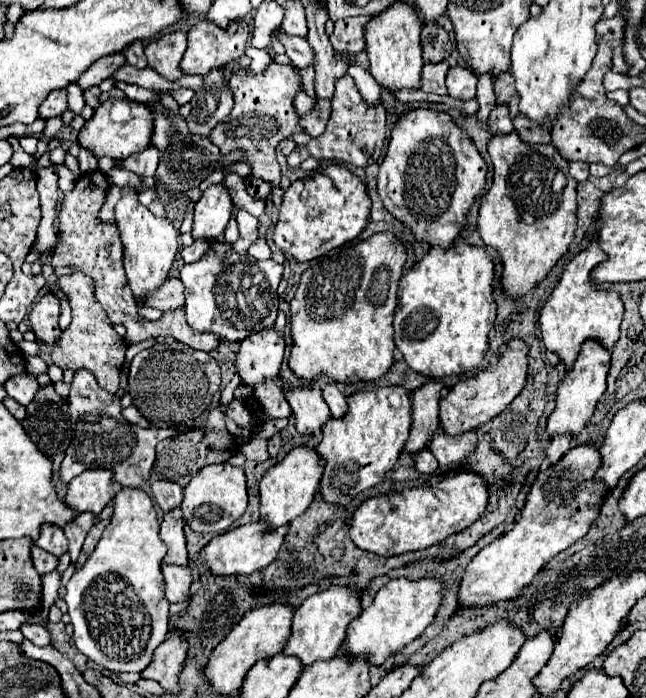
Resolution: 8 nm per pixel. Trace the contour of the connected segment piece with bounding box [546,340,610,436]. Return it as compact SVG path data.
M586 340L572 364L572 368L564 374L564 378L558 382L556 390L556 410L548 418L548 436L554 434L578 434L586 422L592 418L594 408L602 394L606 392L606 376L610 370L610 350L600 344L598 340Z

